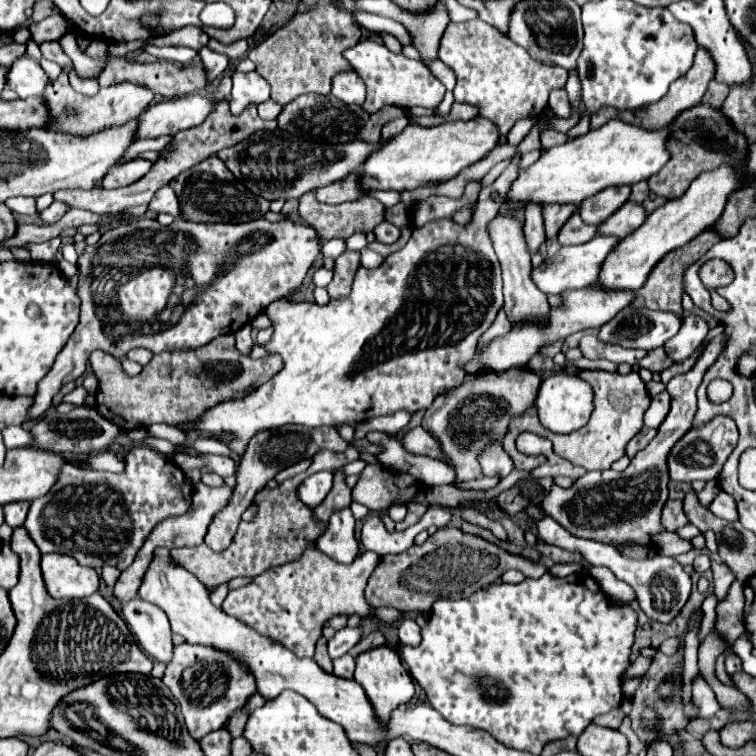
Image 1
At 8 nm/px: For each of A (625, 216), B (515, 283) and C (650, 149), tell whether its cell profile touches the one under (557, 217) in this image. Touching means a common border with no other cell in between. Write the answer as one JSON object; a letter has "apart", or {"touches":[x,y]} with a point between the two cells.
{"A":"apart","B":"apart","C":{"touches":[561,204]}}

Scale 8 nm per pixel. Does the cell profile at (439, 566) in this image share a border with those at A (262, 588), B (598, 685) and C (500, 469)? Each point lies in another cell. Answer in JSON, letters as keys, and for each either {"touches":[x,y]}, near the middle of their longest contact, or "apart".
{"A":{"touches":[381,605]},"B":{"touches":[463,597]},"C":"apart"}

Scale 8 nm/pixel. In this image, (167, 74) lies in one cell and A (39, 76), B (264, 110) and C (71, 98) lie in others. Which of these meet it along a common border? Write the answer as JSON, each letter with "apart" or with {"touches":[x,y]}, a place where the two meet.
{"A":"apart","B":"apart","C":{"touches":[132,82]}}

